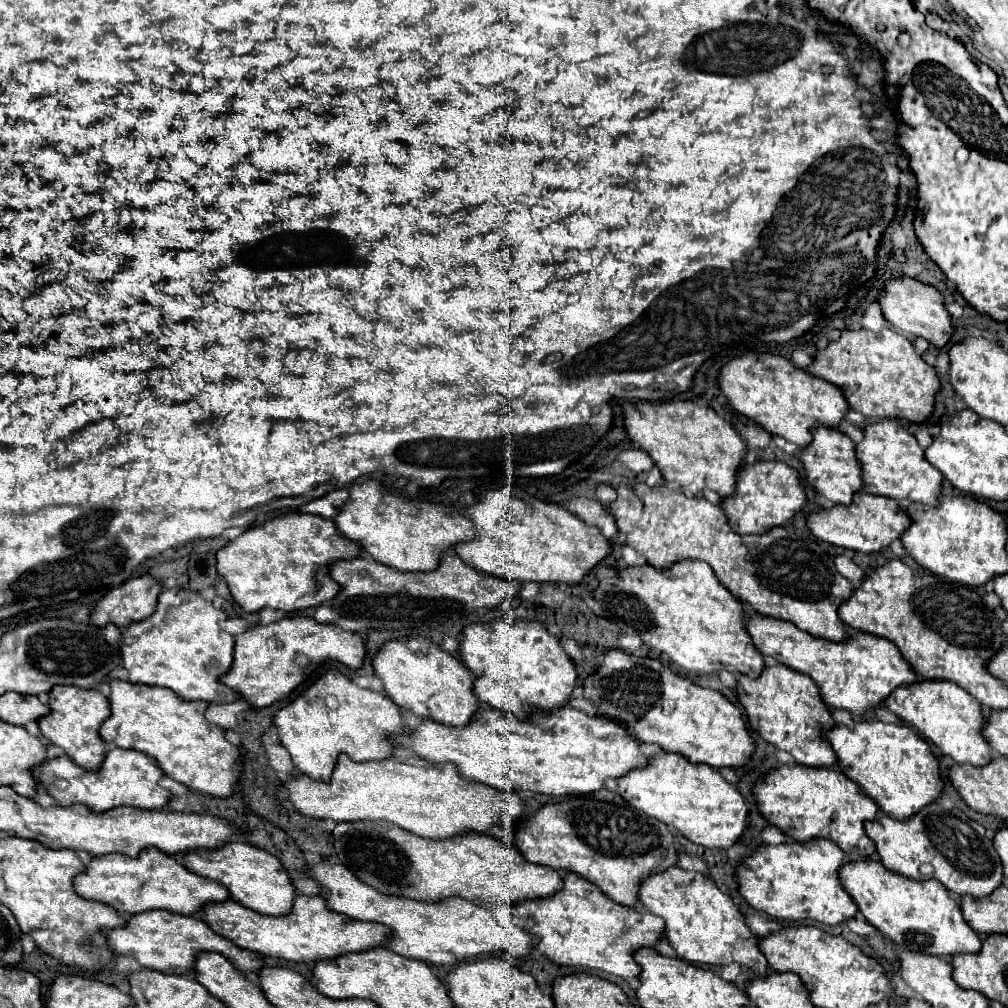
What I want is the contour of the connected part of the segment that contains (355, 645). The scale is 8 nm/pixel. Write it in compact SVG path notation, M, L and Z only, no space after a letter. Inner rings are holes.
M302 615L284 617L270 625L256 625L236 637L234 661L230 671L222 677L222 683L238 691L252 707L268 707L274 701L286 699L326 661L338 661L348 669L360 669L368 653L362 635Z

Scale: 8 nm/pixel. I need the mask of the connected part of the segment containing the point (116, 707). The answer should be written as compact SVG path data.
M110 681L112 715L104 721L100 735L120 749L136 749L158 761L162 771L186 787L212 795L230 797L240 779L240 751L228 743L224 729L210 725L204 717L208 703L184 701L164 687L148 687L126 681Z

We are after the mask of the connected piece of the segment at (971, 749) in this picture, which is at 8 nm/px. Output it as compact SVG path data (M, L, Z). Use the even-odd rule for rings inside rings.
M924 679L914 685L902 685L886 699L886 707L904 719L904 723L918 735L924 735L926 741L934 743L944 755L952 757L960 765L968 763L974 767L984 767L994 759L988 741L980 735L980 727L984 727L982 705L976 703L968 691L956 687L956 683Z

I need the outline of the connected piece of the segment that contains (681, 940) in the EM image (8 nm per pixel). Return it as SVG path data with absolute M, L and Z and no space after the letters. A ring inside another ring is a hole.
M680 867L650 875L640 887L640 903L648 913L664 919L666 939L680 959L706 965L738 963L752 969L758 977L768 973L768 963L758 949L758 937L744 923L744 915L732 897L724 895L710 877Z

